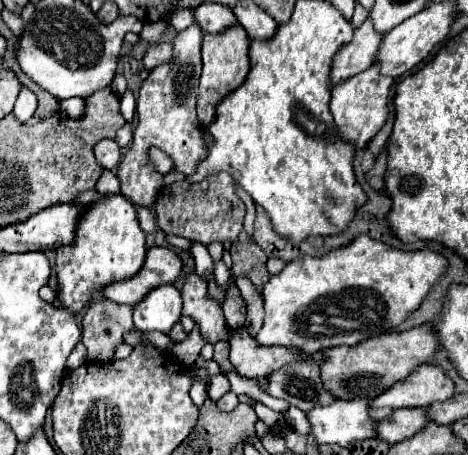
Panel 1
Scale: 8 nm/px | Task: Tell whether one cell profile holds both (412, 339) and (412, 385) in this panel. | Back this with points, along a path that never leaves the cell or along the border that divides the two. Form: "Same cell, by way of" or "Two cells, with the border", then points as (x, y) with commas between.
Two cells, with the border (369, 400), (381, 395), (386, 389), (392, 387), (394, 383), (403, 381), (405, 376), (408, 376), (418, 365), (430, 362)

